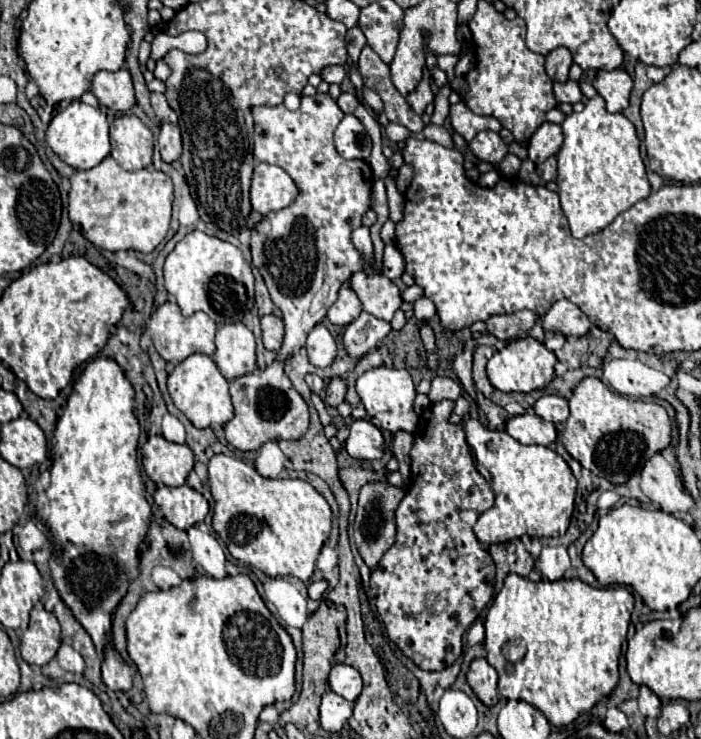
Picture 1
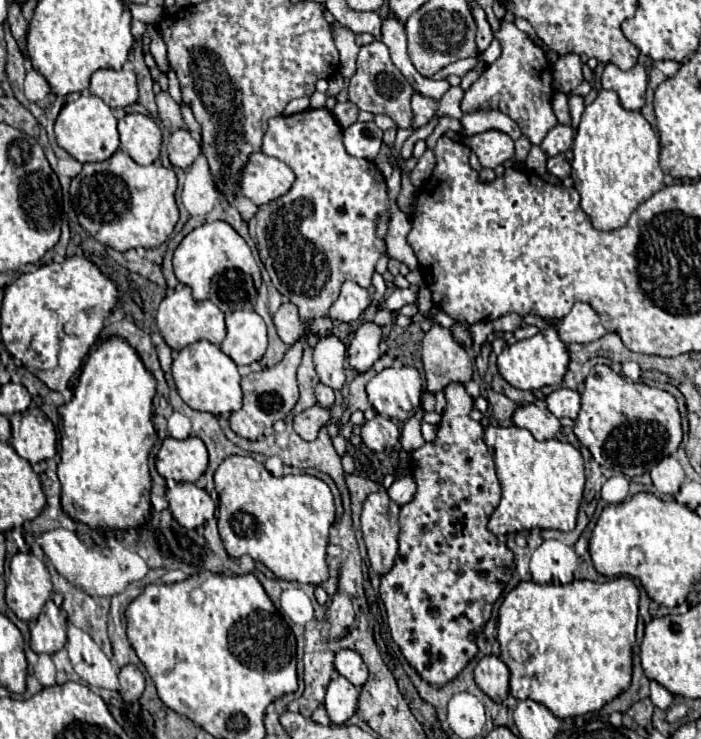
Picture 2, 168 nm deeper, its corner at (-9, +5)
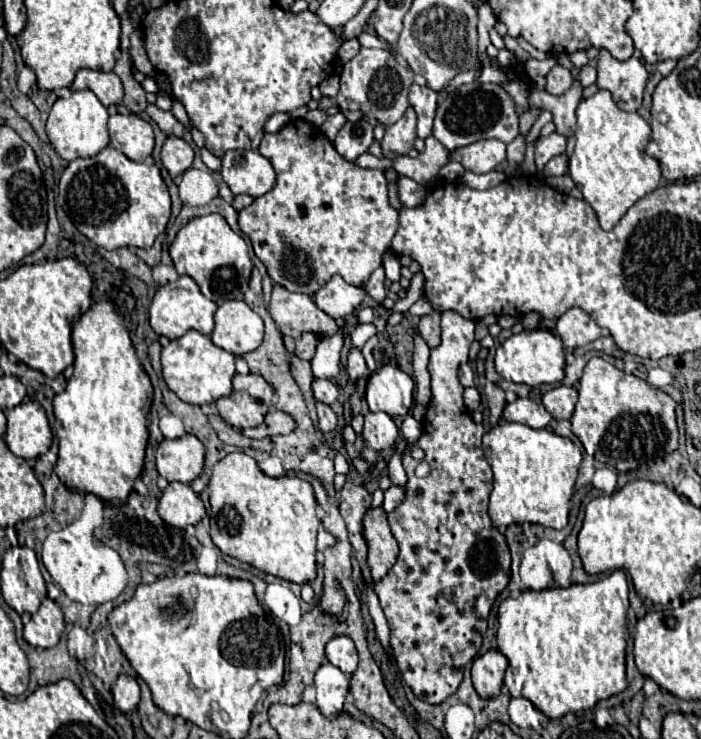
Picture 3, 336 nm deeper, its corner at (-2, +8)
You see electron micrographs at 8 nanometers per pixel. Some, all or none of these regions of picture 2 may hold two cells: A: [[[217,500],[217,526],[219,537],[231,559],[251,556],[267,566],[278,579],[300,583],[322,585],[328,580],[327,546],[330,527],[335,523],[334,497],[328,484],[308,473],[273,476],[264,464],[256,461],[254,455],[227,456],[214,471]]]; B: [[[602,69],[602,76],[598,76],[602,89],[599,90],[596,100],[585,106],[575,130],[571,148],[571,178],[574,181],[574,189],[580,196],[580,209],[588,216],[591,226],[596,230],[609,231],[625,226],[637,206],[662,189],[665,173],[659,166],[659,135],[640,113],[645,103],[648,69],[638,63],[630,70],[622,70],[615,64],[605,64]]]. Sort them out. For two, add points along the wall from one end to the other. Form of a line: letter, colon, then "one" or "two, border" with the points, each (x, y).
A: one
B: two, border (602, 89), (611, 89), (617, 95), (619, 103), (626, 109), (639, 111)

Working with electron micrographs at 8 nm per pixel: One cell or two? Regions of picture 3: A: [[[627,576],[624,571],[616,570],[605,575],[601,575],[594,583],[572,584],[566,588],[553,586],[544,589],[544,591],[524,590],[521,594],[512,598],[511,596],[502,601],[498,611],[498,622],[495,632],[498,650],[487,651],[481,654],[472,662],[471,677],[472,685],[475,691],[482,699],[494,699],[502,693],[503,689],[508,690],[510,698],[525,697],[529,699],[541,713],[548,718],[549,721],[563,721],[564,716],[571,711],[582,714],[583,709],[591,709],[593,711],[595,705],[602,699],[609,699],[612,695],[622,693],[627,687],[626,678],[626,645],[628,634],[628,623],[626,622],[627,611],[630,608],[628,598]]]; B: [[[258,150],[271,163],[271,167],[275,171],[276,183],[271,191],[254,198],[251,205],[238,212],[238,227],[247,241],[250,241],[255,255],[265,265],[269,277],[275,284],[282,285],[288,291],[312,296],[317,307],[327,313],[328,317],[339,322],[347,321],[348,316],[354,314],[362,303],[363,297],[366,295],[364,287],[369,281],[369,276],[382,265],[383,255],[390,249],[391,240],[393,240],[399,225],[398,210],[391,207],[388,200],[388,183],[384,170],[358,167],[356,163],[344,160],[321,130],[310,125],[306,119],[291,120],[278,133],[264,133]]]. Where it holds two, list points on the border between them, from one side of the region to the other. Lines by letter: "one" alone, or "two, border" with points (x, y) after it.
A: two, border (498, 649), (507, 659), (503, 675), (503, 688)
B: two, border (363, 288), (350, 284), (340, 275), (335, 274), (314, 296)

